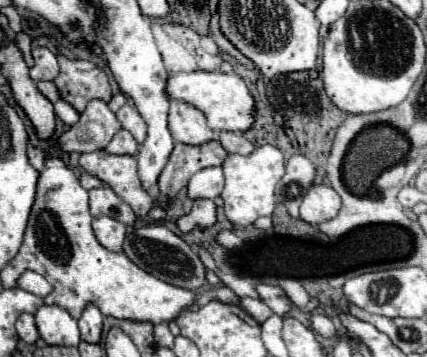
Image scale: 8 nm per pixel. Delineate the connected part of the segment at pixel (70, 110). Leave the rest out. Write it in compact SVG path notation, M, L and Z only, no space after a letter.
M59 100L57 104L55 104L55 114L67 124L67 118L77 118L79 114L77 114L77 110L71 106L71 104L67 104L67 102L63 102L63 100Z

